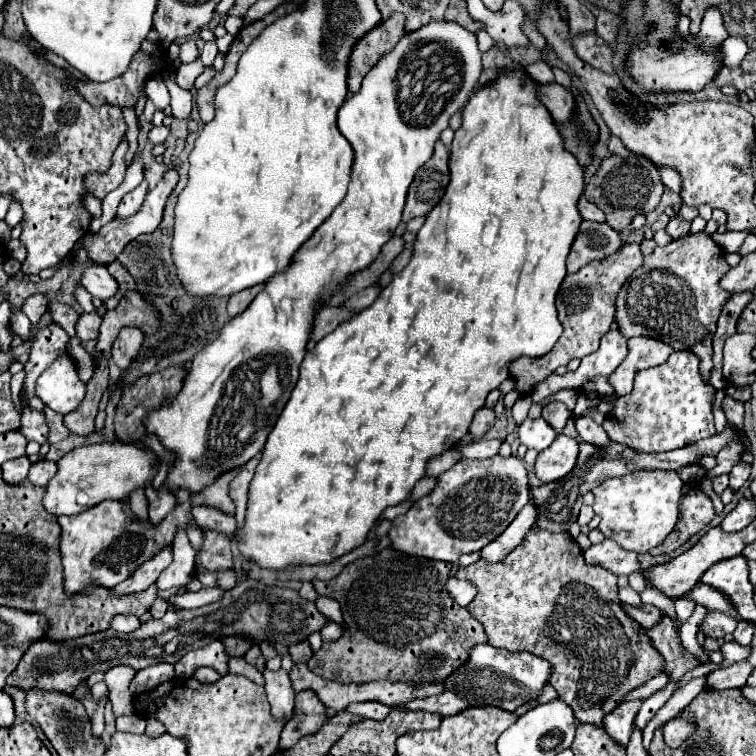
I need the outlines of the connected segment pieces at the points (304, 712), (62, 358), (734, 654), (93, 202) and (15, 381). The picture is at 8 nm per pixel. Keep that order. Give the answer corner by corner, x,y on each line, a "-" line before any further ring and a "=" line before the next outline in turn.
302,690
296,694
296,708
292,720
284,726
280,736
280,748
292,748
300,736
316,732
322,724
326,724
328,716
324,714
326,706
318,700
314,690
=
68,352
60,354
36,380
36,396
44,406
52,408
58,414
74,412
84,396
86,384
78,378
76,362
=
734,641
724,642
720,648
724,658
722,666
746,659
750,653
750,648
750,646
740,646
=
86,194
86,196
84,196
84,208
86,208
94,218
98,218
98,216
102,214
100,204
102,204
102,200
98,200
94,194
=
24,370
12,375
11,378
11,394
12,394
12,400
14,402
16,410
22,414
23,410
23,405
20,400
20,391
23,388
24,384
24,379
25,379
25,372

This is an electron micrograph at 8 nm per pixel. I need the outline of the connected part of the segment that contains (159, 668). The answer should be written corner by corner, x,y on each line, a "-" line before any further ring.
160,662
156,666
148,666
144,670
138,670
130,688
132,688
132,694
138,696
138,694
144,694
144,692
158,688
162,682
168,682
172,678
174,678
174,666

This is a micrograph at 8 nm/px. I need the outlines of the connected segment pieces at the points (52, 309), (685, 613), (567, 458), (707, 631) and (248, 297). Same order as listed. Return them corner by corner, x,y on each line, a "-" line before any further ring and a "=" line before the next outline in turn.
48,302
48,312
52,314
52,320
60,324
68,336
76,336
76,320
78,312
66,304
60,302
=
682,596
680,600
676,600
676,614
678,614
678,618
680,618
682,622
688,620
690,614
694,612
694,606
696,606
696,602
690,600
688,596
=
558,434
556,440
538,454
534,470
540,482
554,482
564,478
576,464
578,442
564,434
=
708,610
706,618
700,624
700,632
706,638
728,638
730,632
736,630
738,620
726,612
718,612
718,610
=
258,284
258,286
252,286
252,288
246,288
246,290
242,290
242,292
232,294
230,300
228,300
228,314
230,314
230,316
236,316
236,314
244,312
244,310
248,308
248,304
256,298
256,294
258,294
260,290
262,290
262,286

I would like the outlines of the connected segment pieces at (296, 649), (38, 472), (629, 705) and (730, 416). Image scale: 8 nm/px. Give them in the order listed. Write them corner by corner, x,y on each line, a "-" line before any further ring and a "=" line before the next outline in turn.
304,642
304,644
294,644
292,648
288,648
292,660
298,664
298,662
308,662
312,658
312,650
310,650
310,644
=
40,460
36,464
30,466
30,472
28,472
28,480
32,480
34,484
48,484
48,480
56,474
56,464
54,462
48,462
48,460
=
640,700
634,702
620,702
608,716
602,718
604,730
620,744
628,744
630,734
632,734
632,724
634,718
640,710
=
726,396
722,400
722,410
724,410
728,426
732,426
738,432
744,432
744,428
742,428
742,422
744,422
744,404

